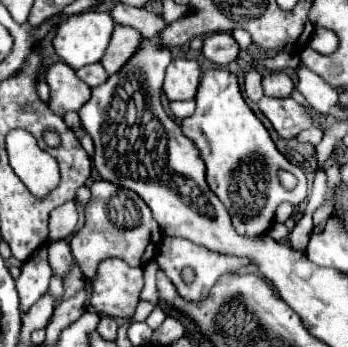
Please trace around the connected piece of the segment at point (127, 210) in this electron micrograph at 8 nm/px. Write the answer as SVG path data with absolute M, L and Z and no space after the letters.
M95 180L91 184L91 194L93 198L85 210L85 226L73 234L69 244L83 274L91 278L97 264L111 256L125 260L129 266L149 264L163 240L159 224L151 218L149 206L135 192L107 180Z

